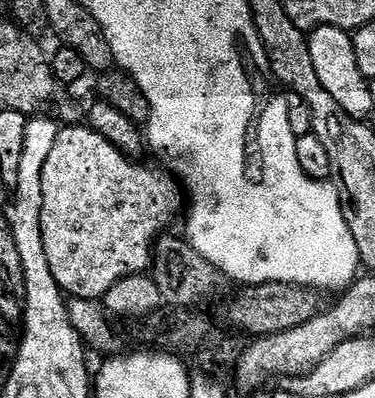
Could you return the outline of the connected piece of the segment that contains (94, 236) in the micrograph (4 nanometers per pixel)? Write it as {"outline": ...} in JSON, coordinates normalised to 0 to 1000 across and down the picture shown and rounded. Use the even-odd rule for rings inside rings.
{"outline":[[[171,314],[131,382],[131,402],[120,402],[120,432],[109,432],[109,583],[131,673],[171,741],[200,754],[264,754],[301,714],[349,688],[379,688],[405,666],[408,621],[477,528],[483,467],[435,427],[368,417],[368,405],[320,382],[240,314],[219,314]]]}

